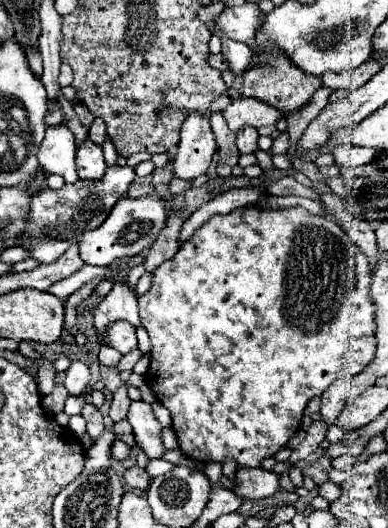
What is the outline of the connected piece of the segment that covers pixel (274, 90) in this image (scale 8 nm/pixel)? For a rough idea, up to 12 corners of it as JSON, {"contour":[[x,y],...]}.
{"contour":[[279,54],[245,74],[241,98],[285,116],[301,110],[321,78]]}

